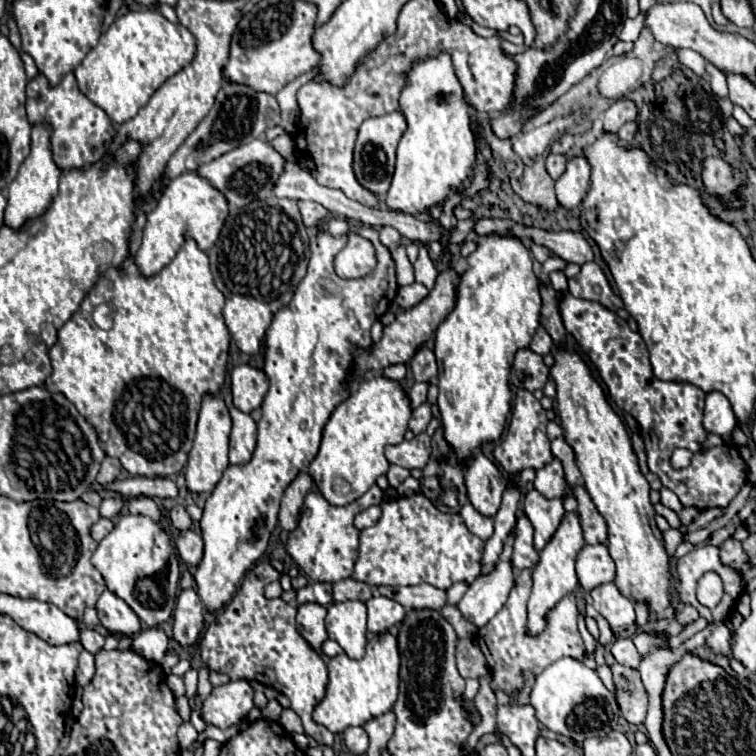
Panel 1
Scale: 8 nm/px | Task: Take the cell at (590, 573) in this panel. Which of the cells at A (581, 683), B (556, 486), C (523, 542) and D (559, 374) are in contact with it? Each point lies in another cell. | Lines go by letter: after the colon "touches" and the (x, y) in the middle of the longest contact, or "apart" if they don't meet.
A: apart
B: apart
C: apart
D: touches (613, 561)

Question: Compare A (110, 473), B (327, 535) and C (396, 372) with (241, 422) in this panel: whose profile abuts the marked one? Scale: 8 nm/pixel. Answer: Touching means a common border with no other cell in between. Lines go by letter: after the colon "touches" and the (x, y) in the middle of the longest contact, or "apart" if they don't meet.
A: apart
B: apart
C: apart

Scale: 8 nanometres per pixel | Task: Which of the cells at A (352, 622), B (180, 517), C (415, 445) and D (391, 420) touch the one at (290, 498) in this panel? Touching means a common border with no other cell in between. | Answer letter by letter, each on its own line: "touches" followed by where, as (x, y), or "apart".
A: apart
B: apart
C: apart
D: touches (311, 478)

